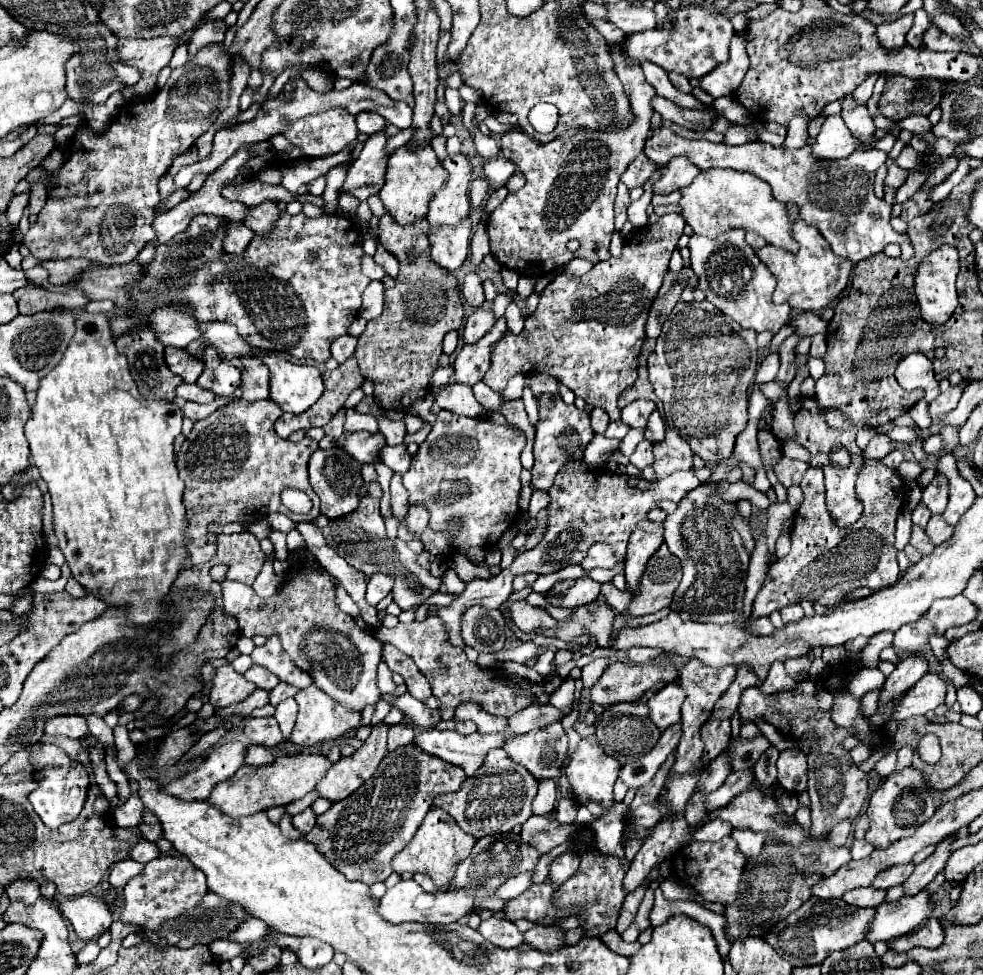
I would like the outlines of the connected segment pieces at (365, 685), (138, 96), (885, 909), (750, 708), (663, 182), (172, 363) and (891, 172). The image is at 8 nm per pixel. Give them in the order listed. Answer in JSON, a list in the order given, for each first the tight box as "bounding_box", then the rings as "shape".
[{"bounding_box":[222,567,382,711],"shape":[[[298,567],[290,573],[278,595],[262,599],[251,586],[235,581],[222,581],[224,609],[238,619],[244,637],[274,633],[280,635],[284,651],[294,663],[310,673],[316,687],[340,701],[350,711],[362,711],[366,705],[376,705],[380,699],[376,665],[380,661],[382,643],[364,633],[350,615],[342,613],[334,603],[334,583],[328,573]]]},{"bounding_box":[118,37,186,102],"shape":[[[156,37],[156,39],[120,39],[118,55],[122,63],[138,67],[142,77],[139,82],[125,88],[122,95],[126,102],[148,101],[156,93],[158,73],[170,63],[178,45],[186,43],[182,37]]]},{"bounding_box":[868,891,932,941],"shape":[[[920,891],[916,895],[904,895],[892,903],[882,903],[876,909],[868,941],[888,941],[890,937],[912,933],[932,917],[932,909],[932,897],[926,891]]]},{"bounding_box":[738,687,868,839],"shape":[[[748,687],[742,697],[738,711],[742,715],[742,721],[756,721],[766,719],[783,735],[804,737],[812,745],[812,753],[808,755],[808,767],[810,767],[810,779],[808,779],[808,793],[812,801],[812,829],[810,835],[814,839],[820,839],[824,835],[830,835],[832,827],[842,819],[856,819],[862,813],[862,807],[868,799],[868,775],[860,771],[850,751],[842,749],[840,743],[852,735],[852,731],[836,727],[830,721],[830,713],[824,713],[816,707],[816,697],[806,697],[798,689],[778,691],[775,695],[764,695],[758,687]]]},{"bounding_box":[652,159,698,195],"shape":[[[670,159],[670,163],[662,167],[662,175],[652,189],[658,195],[668,195],[672,191],[690,185],[696,175],[698,175],[698,167],[694,167],[694,163],[690,163],[688,159]]]},{"bounding_box":[164,347,204,383],"shape":[[[166,347],[164,359],[166,359],[168,369],[174,375],[180,375],[184,379],[184,383],[196,383],[196,379],[200,377],[200,373],[204,369],[204,363],[192,355],[188,355],[184,349]]]},{"bounding_box":[885,160,908,190],"shape":[[[890,160],[888,166],[888,173],[885,183],[892,189],[897,190],[907,179],[908,170],[899,167],[895,161]]]}]

